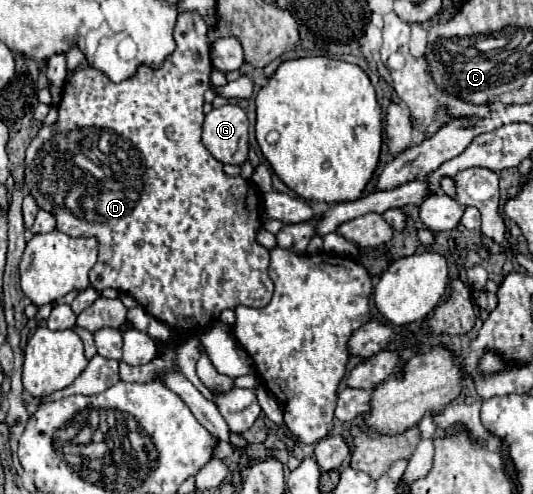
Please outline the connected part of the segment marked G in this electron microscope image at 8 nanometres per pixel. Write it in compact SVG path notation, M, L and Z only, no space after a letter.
M231 104L211 110L203 124L203 144L219 162L241 166L249 152L245 112Z

